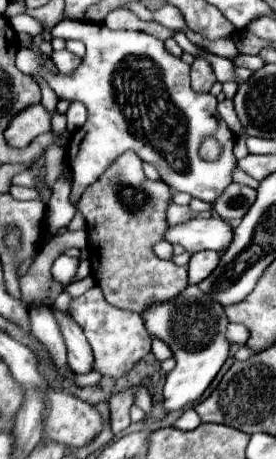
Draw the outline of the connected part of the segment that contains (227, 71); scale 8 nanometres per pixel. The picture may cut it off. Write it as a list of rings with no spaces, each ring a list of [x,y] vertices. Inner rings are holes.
[[[205,51],[203,57],[213,65],[213,71],[215,71],[215,75],[217,75],[217,81],[219,81],[219,83],[227,83],[227,81],[235,81],[237,85],[241,83],[241,79],[235,75],[235,65],[233,65],[231,59],[225,59],[225,57],[207,53],[207,51]]]

